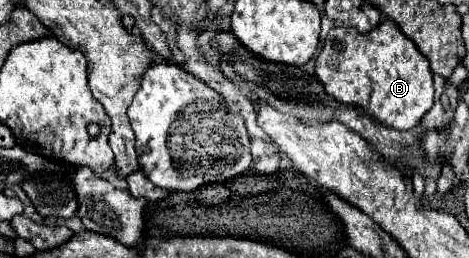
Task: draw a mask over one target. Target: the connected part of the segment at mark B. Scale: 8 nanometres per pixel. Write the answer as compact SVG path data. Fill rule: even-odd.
M391 19L381 21L365 35L353 27L333 27L317 55L315 77L335 101L351 105L375 123L397 131L413 129L433 107L433 73L429 61Z

